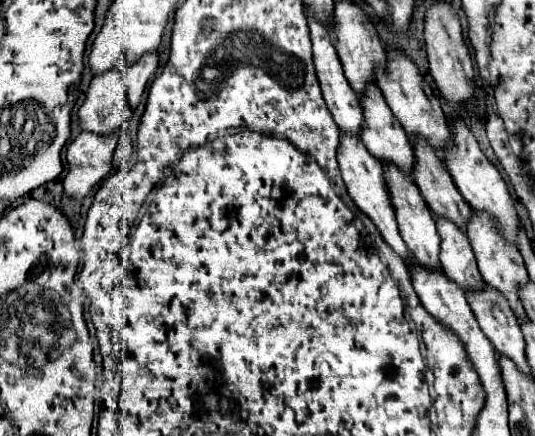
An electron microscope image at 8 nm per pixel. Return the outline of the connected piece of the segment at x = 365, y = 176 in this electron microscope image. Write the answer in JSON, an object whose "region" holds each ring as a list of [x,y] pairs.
{"region":[[[341,133],[341,145],[339,145],[339,151],[337,151],[337,159],[339,159],[339,167],[341,167],[341,173],[343,173],[345,187],[351,195],[353,203],[375,223],[383,241],[411,267],[411,253],[409,253],[407,245],[403,243],[403,239],[399,235],[397,219],[395,219],[395,207],[391,203],[389,187],[387,187],[381,165],[377,165],[377,161],[373,161],[373,157],[369,157],[369,153],[367,153],[367,149],[361,141],[349,141],[349,137],[343,137],[343,133]]]}

